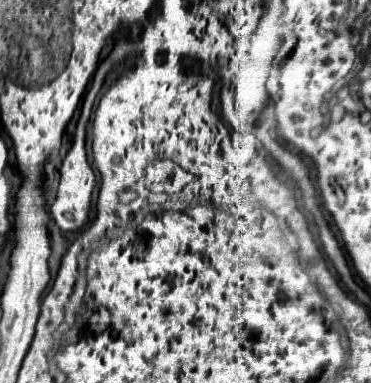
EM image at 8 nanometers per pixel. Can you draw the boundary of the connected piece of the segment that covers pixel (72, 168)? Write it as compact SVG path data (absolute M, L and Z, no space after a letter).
M85 110L83 118L79 118L79 122L77 122L77 132L75 132L75 138L73 138L73 146L71 146L69 154L65 156L63 166L59 170L61 180L59 180L59 188L57 188L57 198L51 205L51 216L63 232L75 232L83 228L85 222L87 222L87 216L89 216L89 208L91 208L91 194L93 194L93 188L95 188L95 174L89 166L87 150L85 150L87 120L89 120L89 110Z

